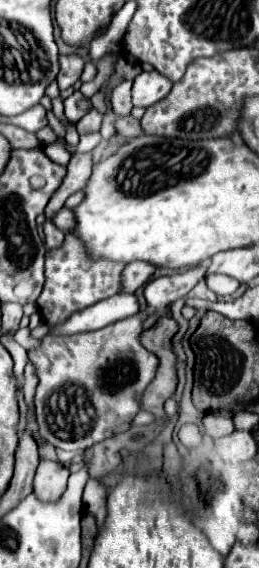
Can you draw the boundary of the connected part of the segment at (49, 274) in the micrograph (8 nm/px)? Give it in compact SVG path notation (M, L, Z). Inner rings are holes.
M65 236L65 242L61 248L47 252L45 258L45 286L43 292L39 296L39 311L44 316L45 321L63 321L71 314L83 308L91 306L109 298L113 294L117 294L121 290L121 264L113 264L113 262L91 262L85 256L85 248L83 244L75 238L75 236Z

